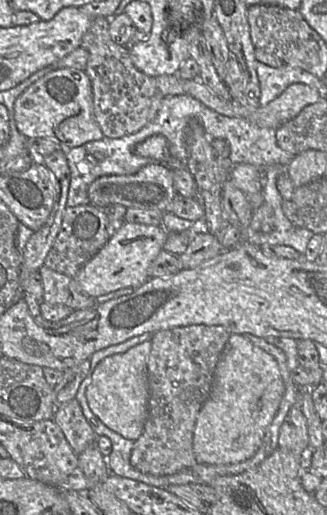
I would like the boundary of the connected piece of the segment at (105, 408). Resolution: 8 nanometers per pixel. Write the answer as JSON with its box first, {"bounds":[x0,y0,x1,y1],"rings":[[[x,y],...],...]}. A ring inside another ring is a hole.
{"bounds":[86,341,151,441],"rings":[[[145,341],[101,360],[86,389],[86,399],[94,415],[122,437],[135,441],[144,430],[149,409],[147,360],[151,342]]]}

